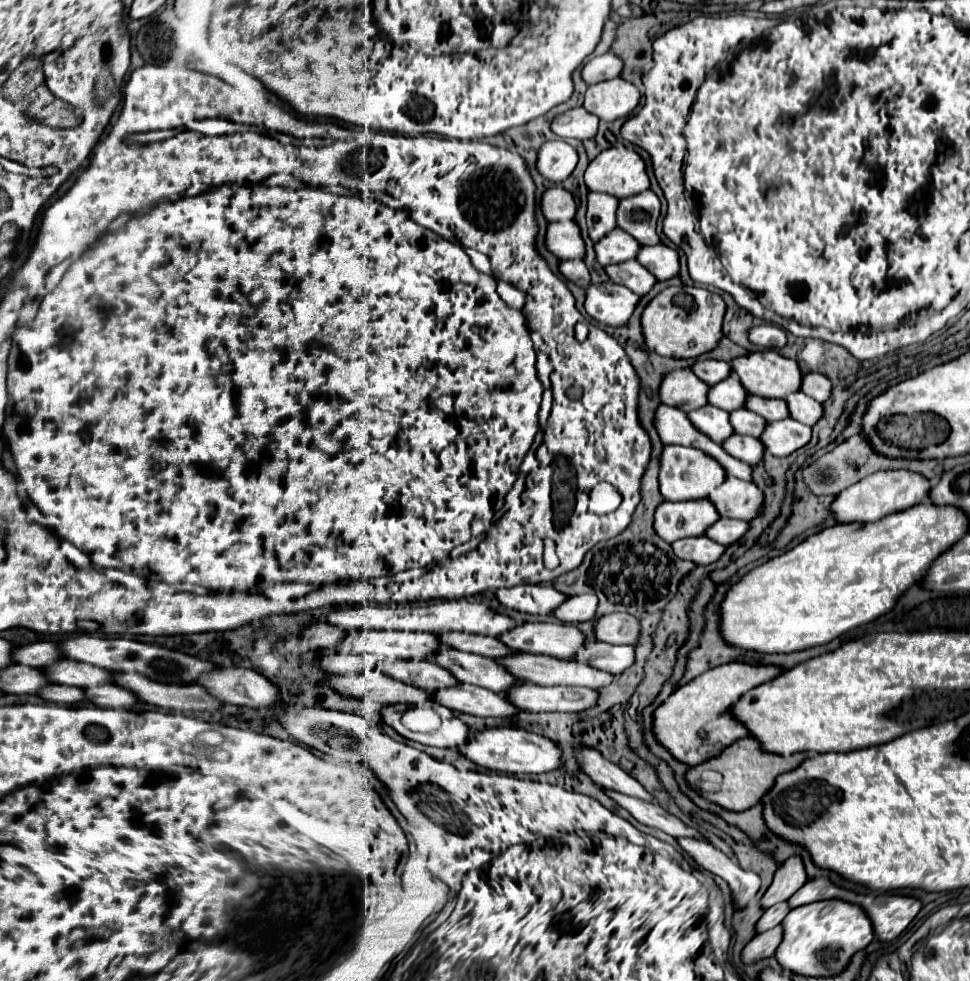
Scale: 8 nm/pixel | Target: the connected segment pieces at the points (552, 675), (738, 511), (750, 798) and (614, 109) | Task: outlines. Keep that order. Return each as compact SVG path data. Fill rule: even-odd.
M513 654L513 656L499 660L499 664L507 666L507 670L511 674L515 674L517 678L523 678L523 680L539 684L539 686L587 686L587 688L601 690L603 686L615 684L615 678L617 678L615 674L607 674L605 670L599 670L599 668L593 668L587 664L579 664L575 660L557 660L551 656L537 656L537 654Z
M727 478L727 482L717 488L709 500L715 504L723 518L737 518L751 522L763 512L763 492L753 484L739 478Z
M741 738L727 746L717 758L711 758L687 772L687 780L691 786L701 790L703 796L709 800L729 808L729 810L749 810L751 806L759 804L761 798L775 786L775 780L783 772L795 770L803 760L807 758L805 752L797 752L791 756L781 756L781 754L771 754L761 750L761 744L757 738Z
M611 78L591 84L585 94L583 108L599 116L603 122L613 122L617 118L629 116L641 100L637 86L623 78Z

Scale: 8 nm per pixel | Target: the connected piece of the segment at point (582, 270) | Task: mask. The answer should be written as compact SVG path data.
M563 260L559 264L559 270L563 272L565 278L569 278L571 282L575 282L581 288L587 288L587 284L591 284L591 274L583 260Z

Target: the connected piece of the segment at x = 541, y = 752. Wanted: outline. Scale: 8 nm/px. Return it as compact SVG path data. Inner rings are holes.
M491 728L485 732L477 732L471 736L469 744L459 748L471 762L505 774L543 774L563 766L563 750L561 746L541 734L527 732L521 728Z

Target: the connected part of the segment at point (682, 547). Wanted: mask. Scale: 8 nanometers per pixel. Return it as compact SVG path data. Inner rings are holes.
M707 536L683 538L679 542L673 542L673 550L679 558L691 560L695 564L713 564L725 554L725 546L711 542Z

